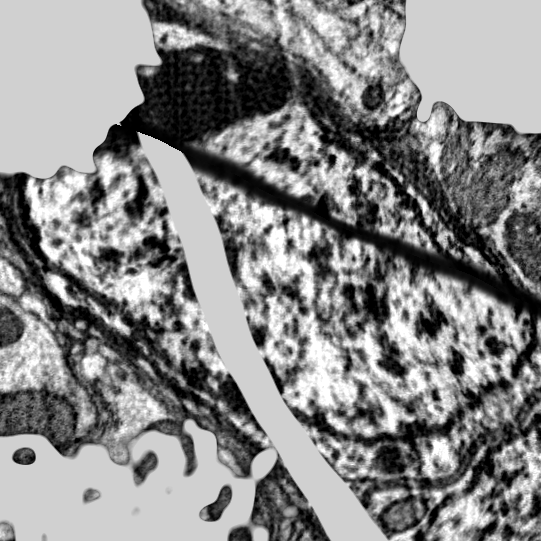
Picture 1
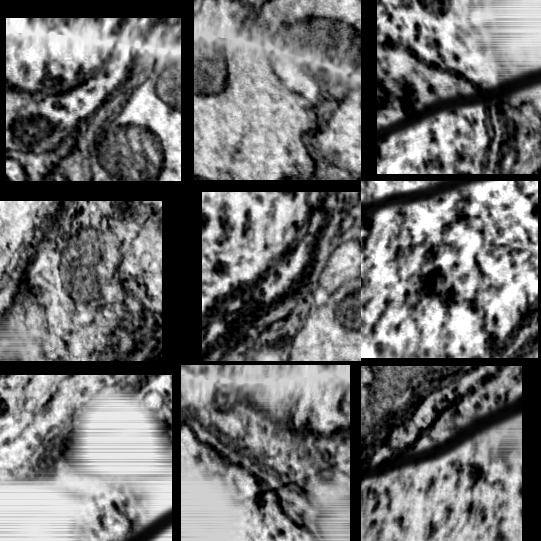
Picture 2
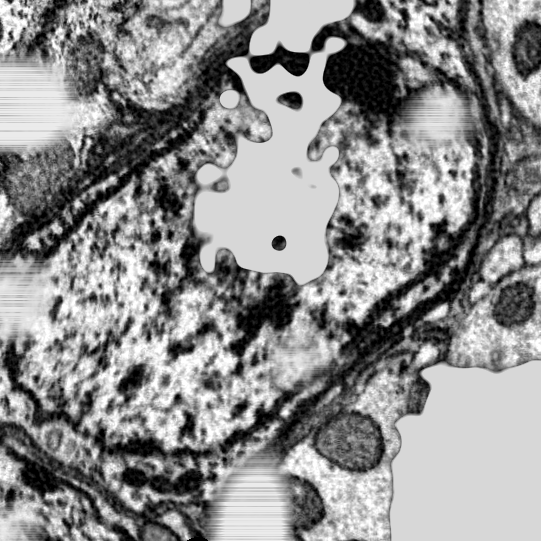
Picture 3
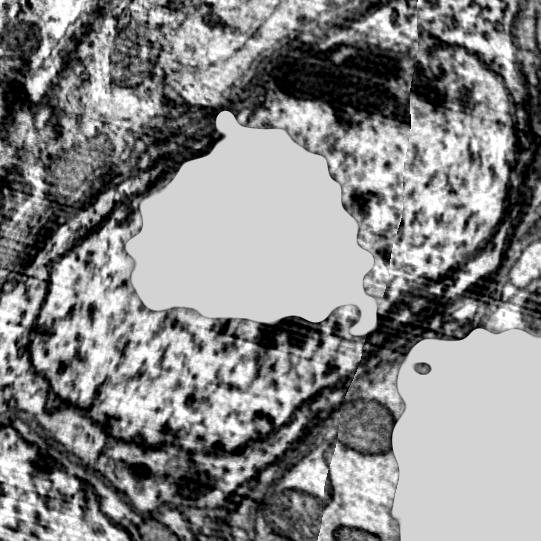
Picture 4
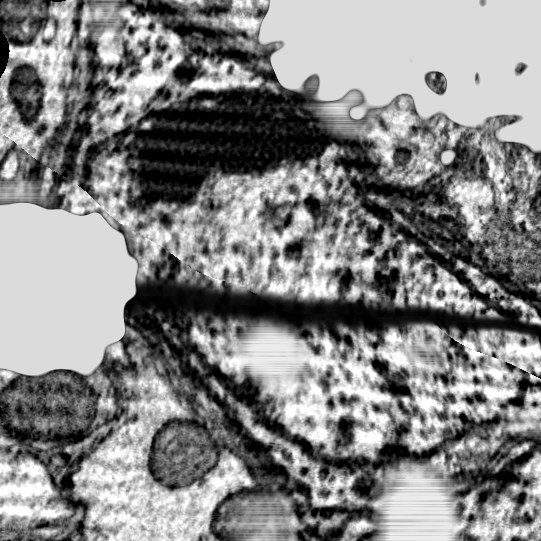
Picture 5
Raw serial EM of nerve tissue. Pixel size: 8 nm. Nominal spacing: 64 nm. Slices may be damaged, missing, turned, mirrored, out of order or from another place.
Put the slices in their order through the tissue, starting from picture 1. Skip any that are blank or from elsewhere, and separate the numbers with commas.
1, 5, 3, 4, 2

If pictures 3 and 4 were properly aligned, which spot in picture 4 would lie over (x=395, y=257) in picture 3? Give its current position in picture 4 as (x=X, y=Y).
(x=430, y=248)

